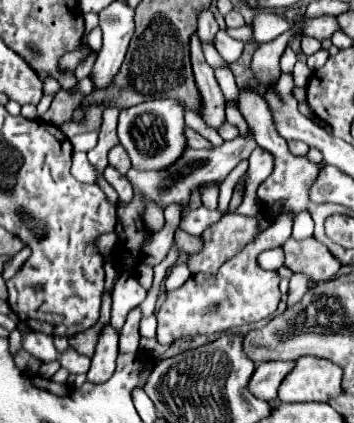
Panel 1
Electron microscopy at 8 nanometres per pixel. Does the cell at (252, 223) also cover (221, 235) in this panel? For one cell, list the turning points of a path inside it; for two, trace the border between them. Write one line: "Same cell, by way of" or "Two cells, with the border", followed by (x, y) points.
Same cell, by way of (236, 236)

